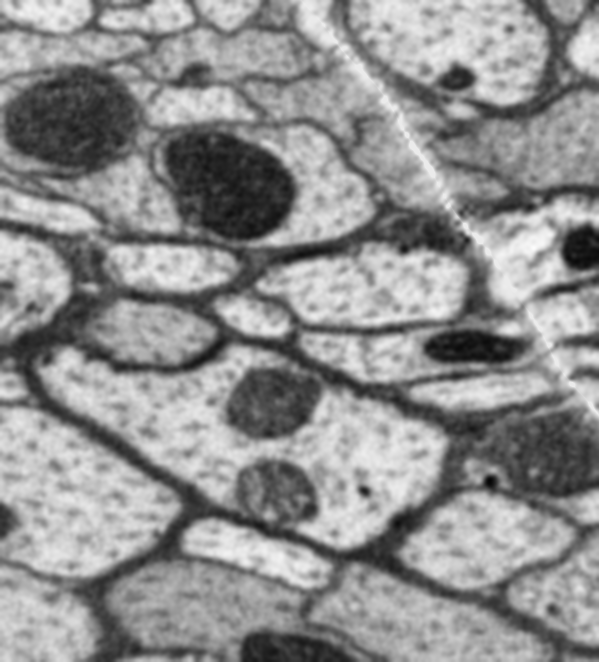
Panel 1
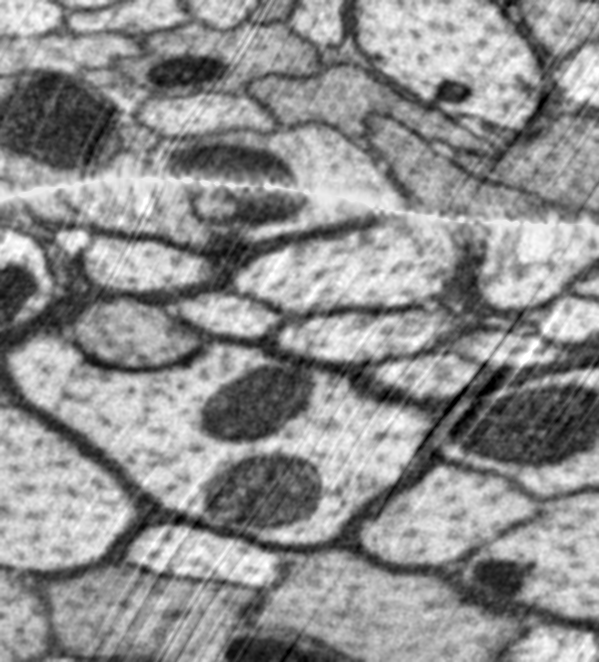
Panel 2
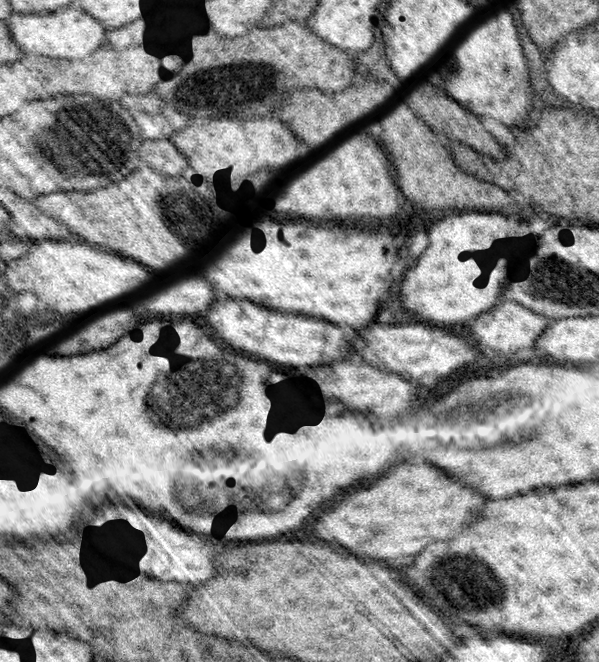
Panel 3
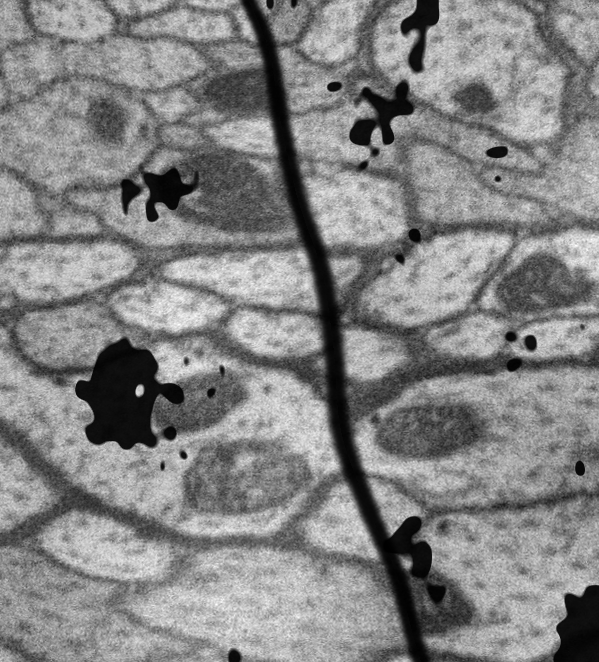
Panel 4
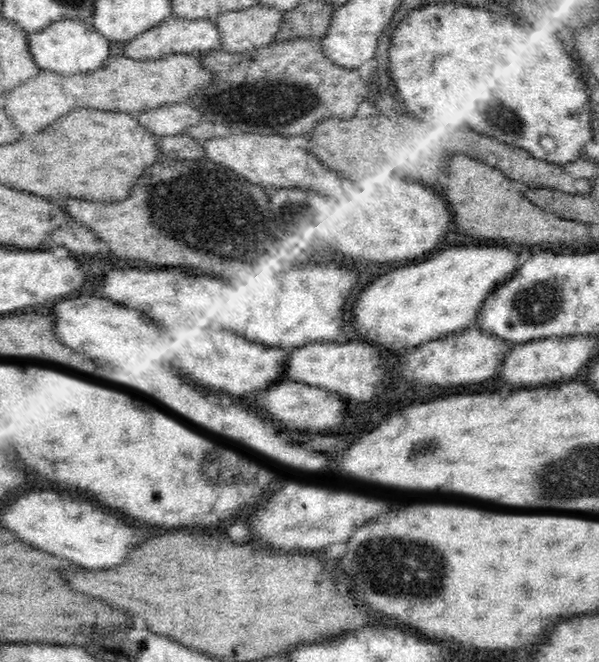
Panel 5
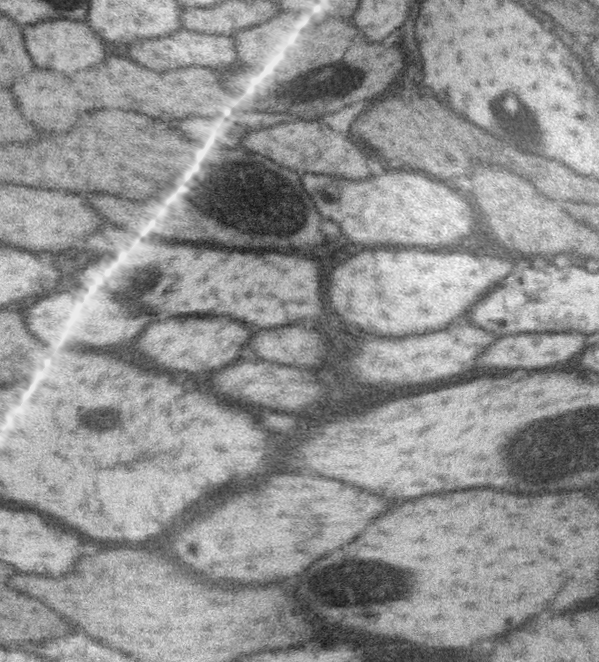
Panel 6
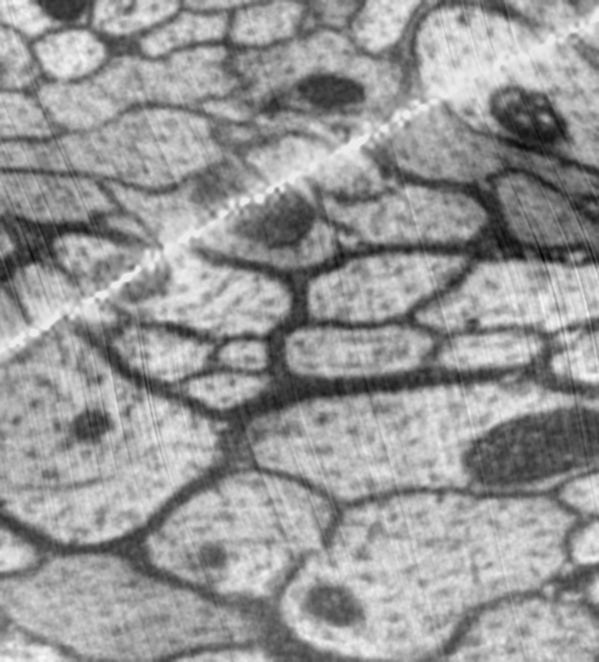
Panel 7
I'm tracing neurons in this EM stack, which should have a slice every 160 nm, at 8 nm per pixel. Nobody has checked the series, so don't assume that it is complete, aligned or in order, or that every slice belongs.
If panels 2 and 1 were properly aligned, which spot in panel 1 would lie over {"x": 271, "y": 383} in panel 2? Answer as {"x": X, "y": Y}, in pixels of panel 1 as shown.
{"x": 261, "y": 388}

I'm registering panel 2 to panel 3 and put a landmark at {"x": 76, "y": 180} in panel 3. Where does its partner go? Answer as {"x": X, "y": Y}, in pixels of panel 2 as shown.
{"x": 74, "y": 170}

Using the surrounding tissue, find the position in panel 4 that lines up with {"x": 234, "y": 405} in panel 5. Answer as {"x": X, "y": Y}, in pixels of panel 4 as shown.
{"x": 247, "y": 375}

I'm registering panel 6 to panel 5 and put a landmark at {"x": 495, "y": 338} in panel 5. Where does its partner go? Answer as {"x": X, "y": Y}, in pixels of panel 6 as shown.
{"x": 516, "y": 327}

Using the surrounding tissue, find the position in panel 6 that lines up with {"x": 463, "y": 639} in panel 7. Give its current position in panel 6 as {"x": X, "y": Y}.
{"x": 466, "y": 633}

